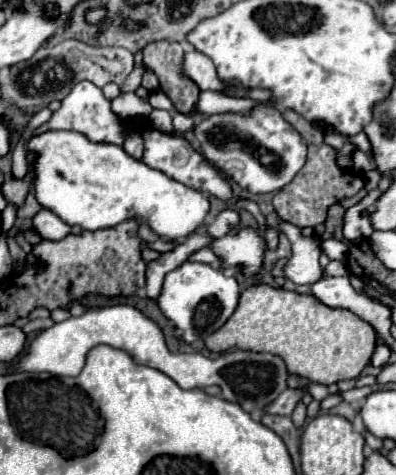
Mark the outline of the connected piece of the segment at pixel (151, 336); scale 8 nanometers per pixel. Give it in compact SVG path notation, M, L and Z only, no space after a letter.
M115 305L85 311L79 317L69 317L61 323L55 323L51 329L41 331L27 347L27 351L17 359L17 367L21 371L41 373L47 371L51 375L69 375L75 377L81 373L87 353L97 345L111 345L133 355L133 361L153 367L165 375L169 375L181 389L201 389L217 385L221 389L221 397L241 405L247 413L263 411L285 391L289 371L285 361L273 353L257 353L257 351L227 351L217 357L205 357L201 353L169 353L161 329L147 319L139 309L129 305Z

